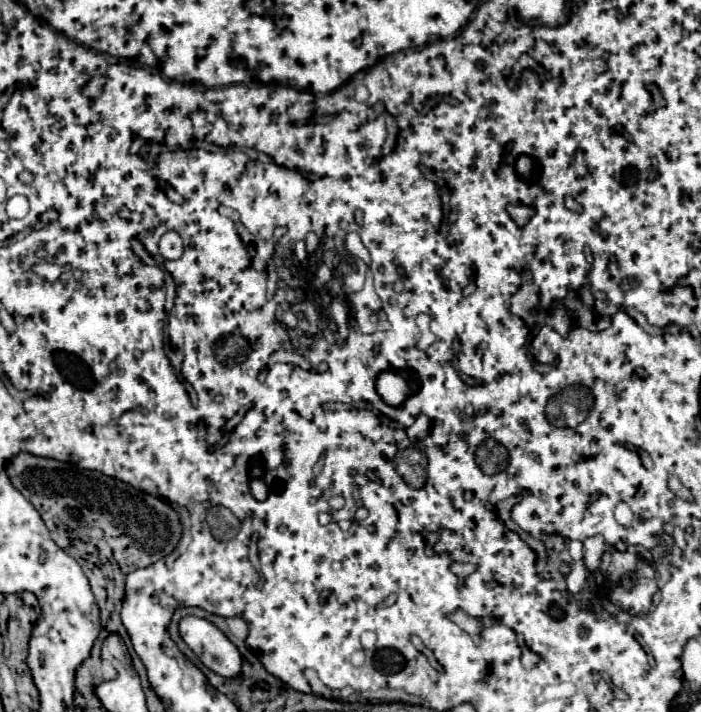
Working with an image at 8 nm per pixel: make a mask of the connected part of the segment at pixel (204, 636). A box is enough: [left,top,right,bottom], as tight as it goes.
[179,617,241,679]

